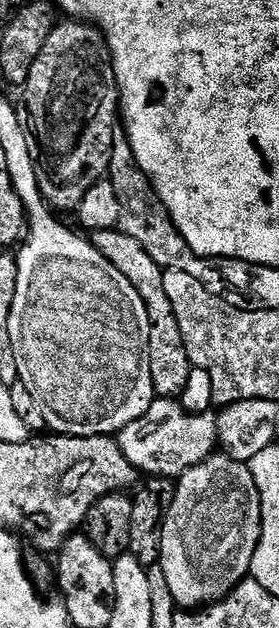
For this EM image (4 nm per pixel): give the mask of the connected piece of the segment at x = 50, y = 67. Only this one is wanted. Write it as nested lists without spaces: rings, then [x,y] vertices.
[[[66,19],[63,22],[63,25],[62,22],[55,24],[52,35],[48,35],[48,43],[44,43],[40,55],[36,55],[36,63],[32,63],[24,92],[26,109],[30,112],[28,125],[33,137],[30,154],[42,196],[55,210],[73,210],[84,199],[87,191],[109,174],[110,156],[116,144],[114,128],[120,125],[120,94],[110,45],[101,29],[93,23],[77,19]]]

